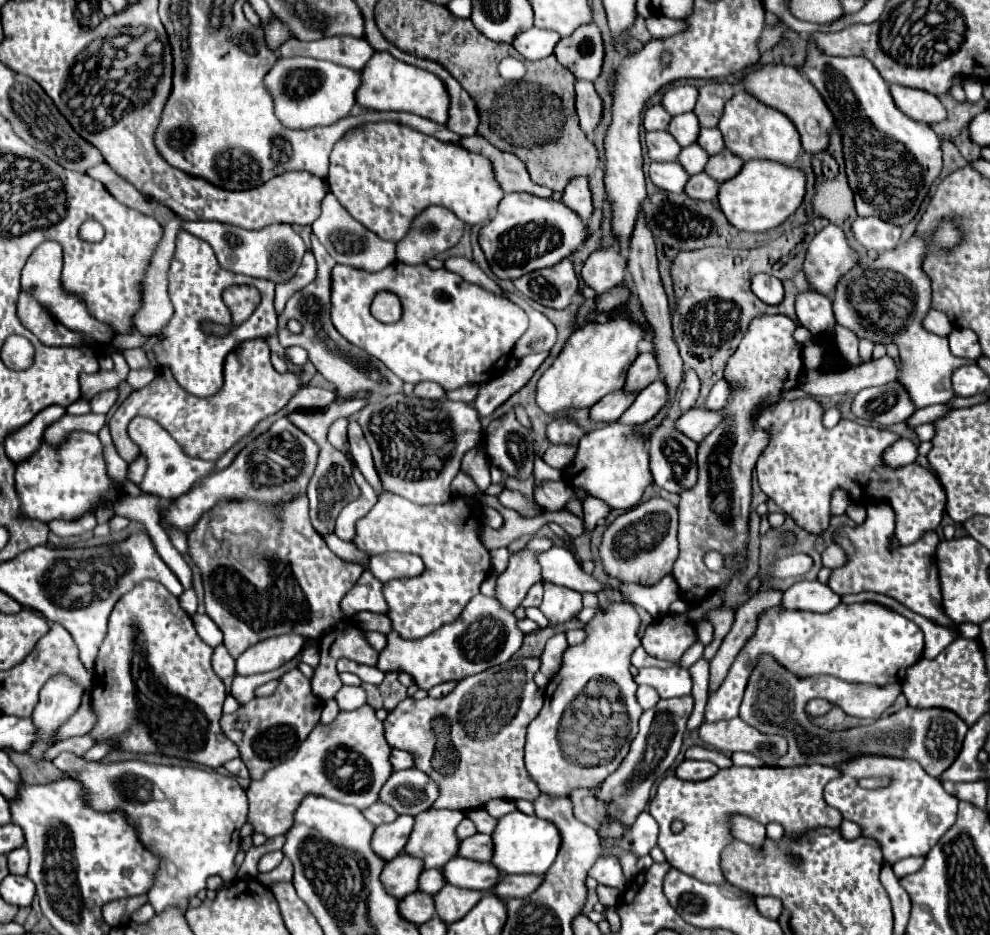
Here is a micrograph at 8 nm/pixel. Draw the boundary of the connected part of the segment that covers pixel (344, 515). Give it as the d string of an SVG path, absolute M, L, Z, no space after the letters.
M355 466L352 470L352 476L354 476L358 488L360 488L360 498L344 506L335 523L335 534L346 541L352 541L352 538L354 538L354 524L356 524L356 520L366 516L370 512L370 508L378 500L374 488L364 480L364 476L360 474L359 469Z

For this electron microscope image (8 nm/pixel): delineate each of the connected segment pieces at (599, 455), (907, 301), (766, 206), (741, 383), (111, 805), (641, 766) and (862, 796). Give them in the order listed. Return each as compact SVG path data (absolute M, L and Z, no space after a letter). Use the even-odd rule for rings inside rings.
M614 422L586 434L580 440L576 458L564 470L564 474L570 486L586 490L590 496L604 500L610 508L629 510L641 502L644 490L654 484L648 464L650 454L646 440L636 432L634 426Z
M912 236L906 244L882 252L874 262L854 266L840 278L834 296L834 316L838 324L856 334L868 334L874 342L898 344L902 362L898 381L912 396L916 408L948 402L954 396L950 388L952 370L974 362L952 356L946 336L936 336L922 328L922 318L930 310L932 298L930 280L922 270L924 256L926 244L918 236Z
M750 160L734 178L720 184L718 204L734 228L744 232L766 232L780 226L796 212L804 198L804 184L804 176L798 168L788 168L770 160Z
M786 314L758 316L750 322L746 336L742 338L738 350L726 362L724 380L730 384L732 398L722 410L722 424L714 428L698 444L698 484L692 490L680 494L680 528L678 542L680 554L674 564L674 578L680 586L680 596L688 602L708 596L716 590L728 576L728 570L710 572L702 556L708 550L720 550L724 556L732 554L736 568L744 564L744 548L748 536L748 516L752 500L752 470L766 448L770 432L758 428L754 422L760 406L778 402L786 392L794 390L802 376L802 344L792 338L796 330Z
M72 752L58 754L54 764L92 792L90 802L98 810L126 810L140 832L140 840L158 854L160 870L156 884L148 892L156 912L170 906L186 912L190 898L206 888L210 874L220 874L224 880L236 876L232 864L242 842L240 828L248 820L248 796L236 778L200 768L158 766L140 760L98 764L86 762Z
M692 696L668 698L660 700L654 708L646 710L640 716L640 730L630 746L628 756L622 760L618 770L612 772L600 786L600 798L608 802L610 810L610 822L602 828L604 836L620 836L622 830L630 826L636 820L636 816L646 808L656 776L664 776L664 772L672 766L680 752L682 734L686 730L686 722L692 714L692 708L694 708Z
M862 756L862 760L856 758L854 762L842 764L840 772L840 778L826 784L824 800L838 808L844 820L860 824L862 836L878 836L886 864L896 864L908 856L926 856L956 822L958 798L950 796L942 784L928 776L914 760ZM870 774L890 774L890 784L876 790L860 788L858 778L868 778Z

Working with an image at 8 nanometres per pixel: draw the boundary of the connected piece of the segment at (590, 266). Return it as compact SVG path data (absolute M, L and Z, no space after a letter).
M612 244L606 250L592 252L584 262L580 276L596 294L604 294L626 280L626 262L620 246Z

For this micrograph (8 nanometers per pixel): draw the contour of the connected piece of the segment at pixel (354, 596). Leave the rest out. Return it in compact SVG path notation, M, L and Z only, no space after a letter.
M368 570L358 578L352 590L344 596L344 614L354 616L356 612L378 612L386 614L386 600L382 598L382 582L378 582Z

